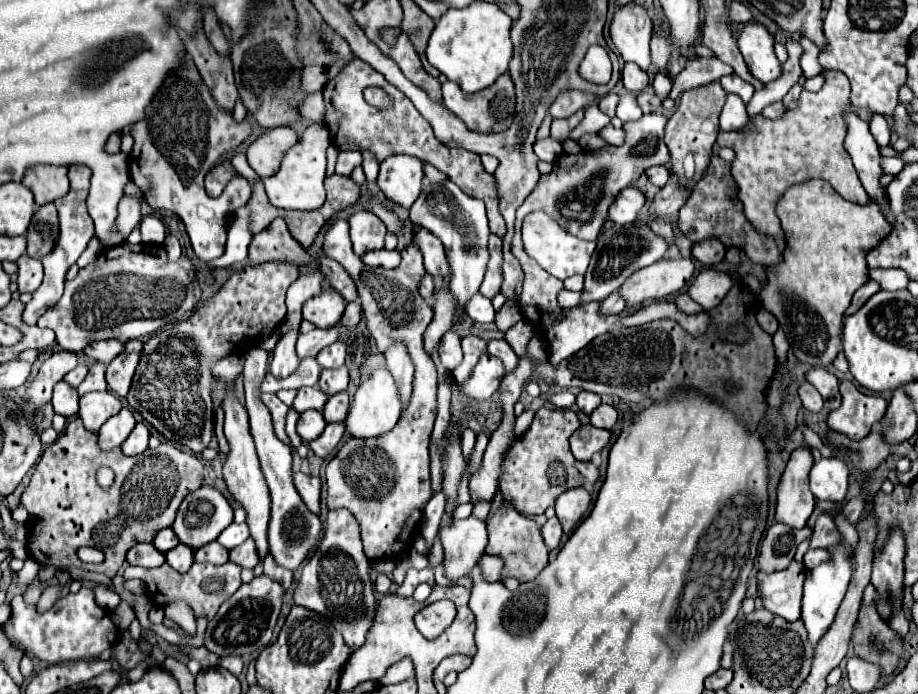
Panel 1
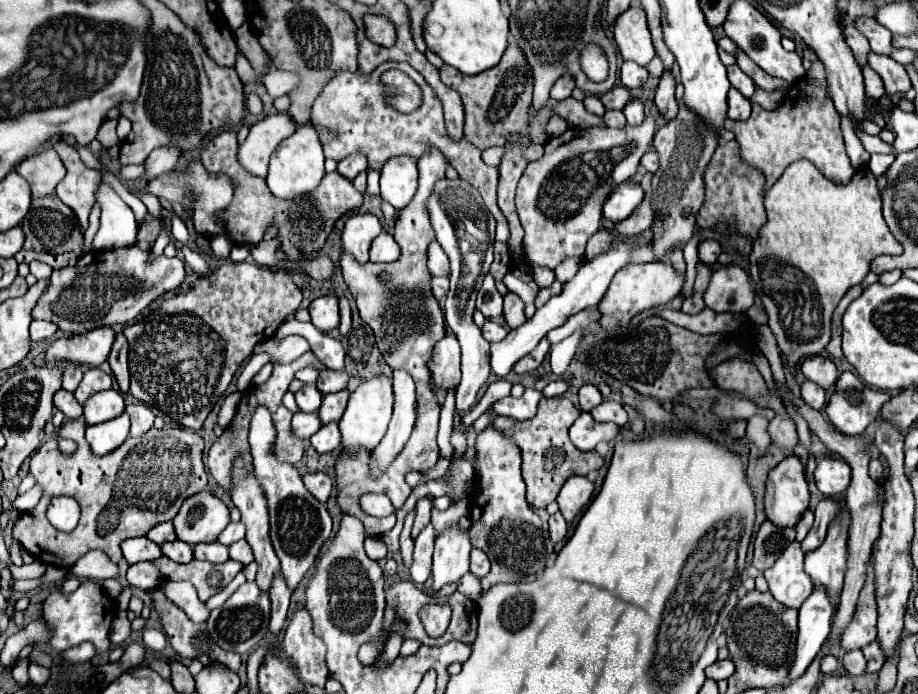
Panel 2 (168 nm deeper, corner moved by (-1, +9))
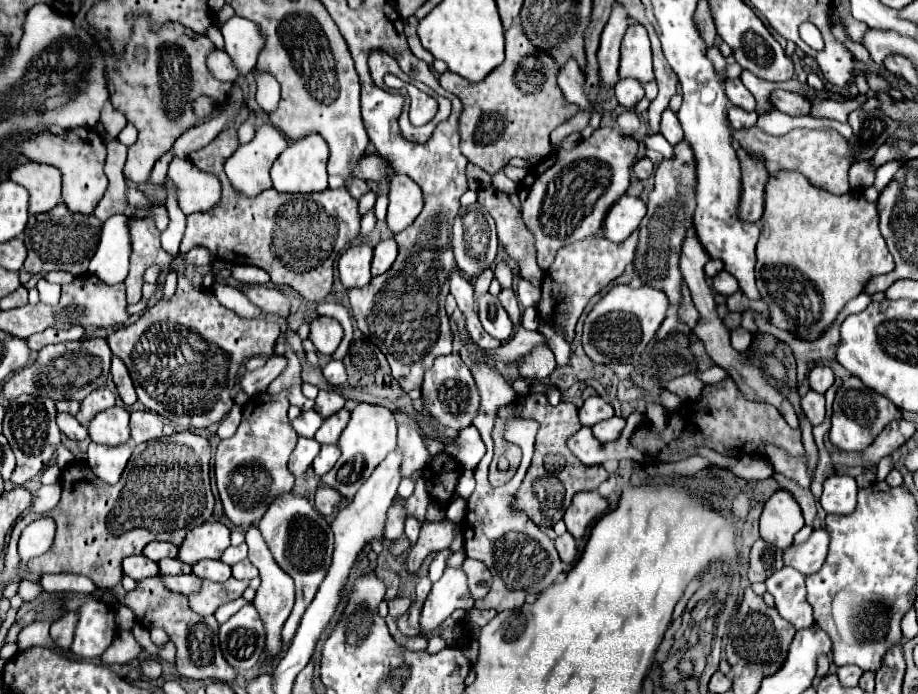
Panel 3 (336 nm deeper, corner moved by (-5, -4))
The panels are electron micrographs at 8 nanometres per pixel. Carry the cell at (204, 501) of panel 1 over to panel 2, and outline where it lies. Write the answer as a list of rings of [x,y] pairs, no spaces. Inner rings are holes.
[[[209,491],[197,493],[185,501],[177,517],[173,519],[177,539],[197,545],[197,543],[213,543],[219,533],[229,523],[227,505],[211,495]]]

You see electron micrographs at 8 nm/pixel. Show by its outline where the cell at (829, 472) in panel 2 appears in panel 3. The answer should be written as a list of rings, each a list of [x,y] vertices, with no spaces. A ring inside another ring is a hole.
[[[833,474],[823,484],[821,506],[827,514],[849,514],[857,506],[857,484],[853,476]]]

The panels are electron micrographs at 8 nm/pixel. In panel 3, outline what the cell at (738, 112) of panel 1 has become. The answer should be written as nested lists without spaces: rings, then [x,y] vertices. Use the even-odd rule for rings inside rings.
[[[731,106],[729,112],[727,112],[727,116],[729,116],[729,122],[731,122],[733,130],[741,130],[741,128],[755,126],[755,122],[759,118],[755,112],[747,112],[747,110],[741,110],[737,106]]]

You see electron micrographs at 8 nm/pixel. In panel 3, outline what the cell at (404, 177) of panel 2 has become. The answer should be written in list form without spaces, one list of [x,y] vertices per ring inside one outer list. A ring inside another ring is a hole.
[[[405,174],[391,176],[387,226],[397,234],[405,230],[423,210],[421,188]]]

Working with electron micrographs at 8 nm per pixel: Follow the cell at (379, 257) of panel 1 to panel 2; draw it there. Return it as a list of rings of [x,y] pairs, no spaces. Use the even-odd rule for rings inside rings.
[[[381,231],[371,245],[371,261],[373,263],[389,263],[389,261],[397,261],[399,257],[399,245],[393,239],[391,233]]]

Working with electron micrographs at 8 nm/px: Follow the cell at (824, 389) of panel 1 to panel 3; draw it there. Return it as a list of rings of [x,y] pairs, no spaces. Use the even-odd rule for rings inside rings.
[[[815,366],[815,368],[809,372],[807,380],[809,380],[811,390],[815,390],[815,392],[819,392],[819,394],[825,394],[825,392],[833,386],[835,376],[833,376],[833,370],[831,370],[829,366]]]

